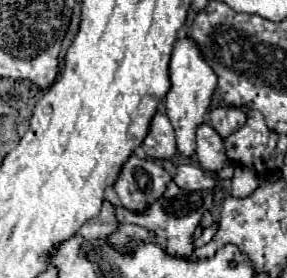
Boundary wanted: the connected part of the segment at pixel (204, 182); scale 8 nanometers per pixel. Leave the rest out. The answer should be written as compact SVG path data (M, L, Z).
M179 164L173 180L183 190L209 190L215 186L215 180L207 172L191 164Z

